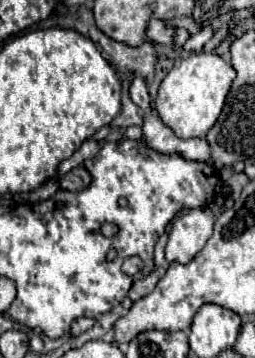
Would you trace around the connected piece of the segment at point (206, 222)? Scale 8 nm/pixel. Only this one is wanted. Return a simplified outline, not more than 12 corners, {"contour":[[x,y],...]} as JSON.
{"contour":[[210,208],[172,224],[168,262],[190,262],[212,236]]}

